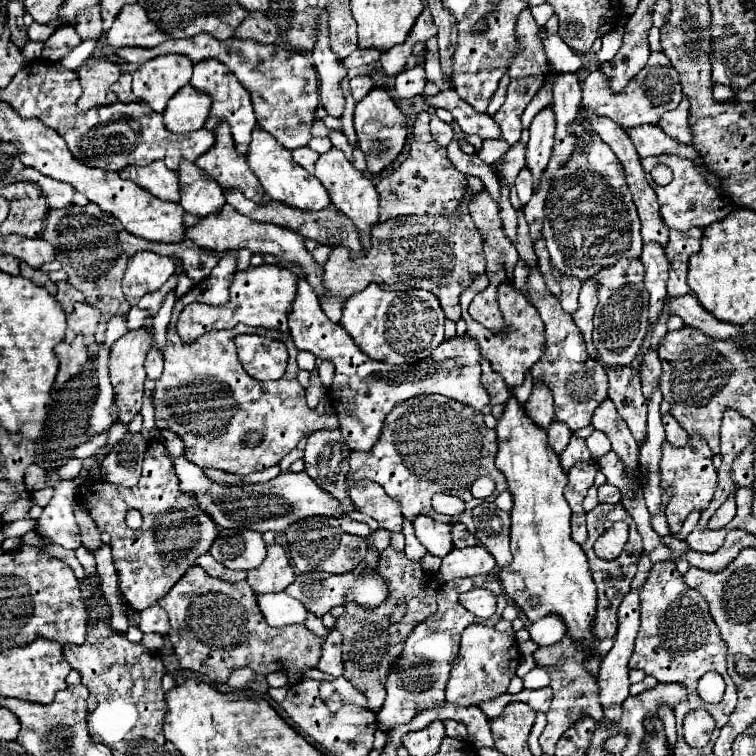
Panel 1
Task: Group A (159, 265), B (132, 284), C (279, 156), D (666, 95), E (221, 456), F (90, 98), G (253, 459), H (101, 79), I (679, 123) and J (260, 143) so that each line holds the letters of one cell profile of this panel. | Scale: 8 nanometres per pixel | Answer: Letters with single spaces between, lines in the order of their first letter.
A B
C J
D
E G
F H
I

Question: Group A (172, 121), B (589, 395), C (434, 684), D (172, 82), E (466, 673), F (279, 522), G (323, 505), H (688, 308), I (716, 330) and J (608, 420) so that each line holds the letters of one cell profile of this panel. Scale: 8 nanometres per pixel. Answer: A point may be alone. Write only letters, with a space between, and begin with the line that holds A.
A
B
C
D
E
F G
H I
J

